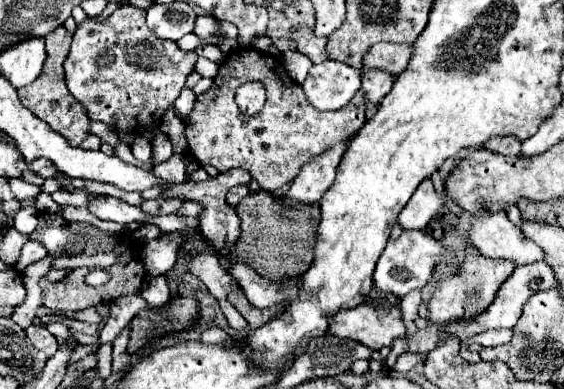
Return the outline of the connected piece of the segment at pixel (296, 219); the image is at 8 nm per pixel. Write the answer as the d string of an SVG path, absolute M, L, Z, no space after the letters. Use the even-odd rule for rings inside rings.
M259 190L247 194L237 204L237 214L241 218L241 236L231 250L225 252L227 260L249 264L259 272L259 276L273 282L301 276L309 268L313 262L313 246L321 218L317 204L287 206L283 198L275 198L271 192Z

